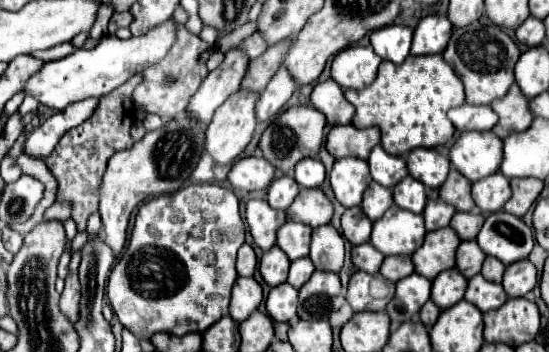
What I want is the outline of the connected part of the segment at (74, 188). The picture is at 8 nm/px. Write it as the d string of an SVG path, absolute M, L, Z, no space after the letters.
M142 75L128 79L110 97L102 97L98 109L94 109L92 117L86 119L82 125L70 129L54 147L54 153L44 161L52 175L58 179L58 197L56 201L70 201L72 203L72 219L78 225L78 231L86 229L88 217L98 211L100 201L100 183L106 171L108 159L120 151L132 147L130 125L132 125L132 91L142 81Z

